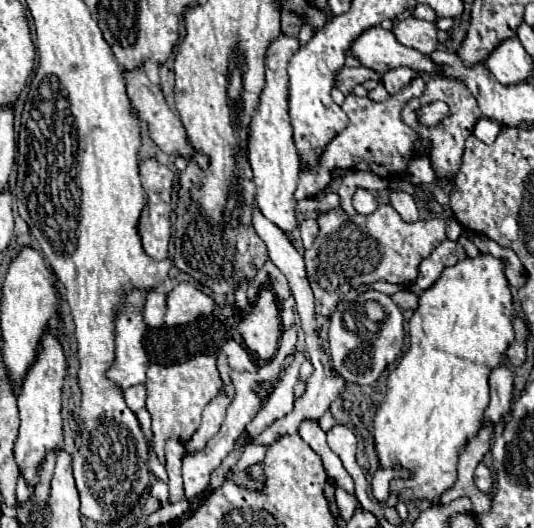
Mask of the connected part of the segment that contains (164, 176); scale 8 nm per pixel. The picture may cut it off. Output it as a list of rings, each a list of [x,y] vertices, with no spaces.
[[[148,159],[140,163],[140,177],[142,177],[142,187],[146,191],[146,207],[140,215],[140,237],[142,237],[142,247],[152,259],[166,259],[168,257],[168,241],[170,241],[170,195],[172,195],[172,185],[176,181],[174,173],[166,167],[160,165],[156,159]]]

